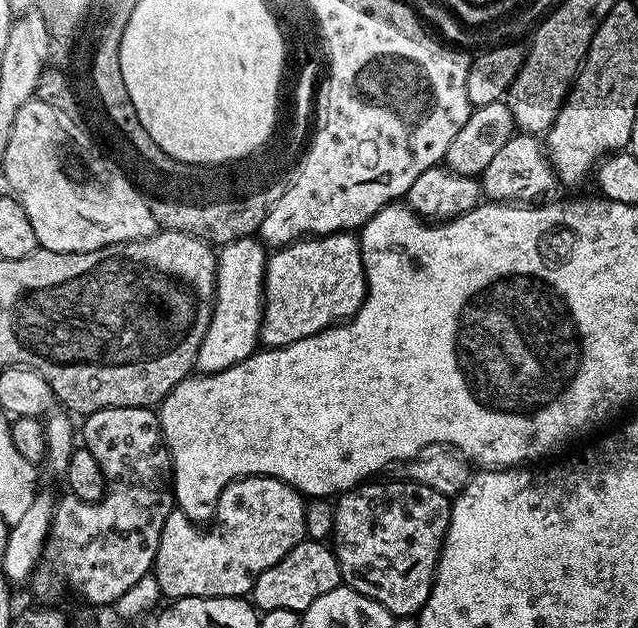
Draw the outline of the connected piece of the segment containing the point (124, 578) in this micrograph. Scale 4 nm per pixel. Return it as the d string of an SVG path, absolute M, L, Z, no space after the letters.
M117 407L90 414L81 429L87 432L85 447L93 451L93 459L101 463L105 475L105 491L99 501L82 501L64 492L55 502L50 536L43 548L42 560L29 578L36 602L55 603L63 593L63 581L72 585L91 605L114 606L137 582L152 572L163 524L176 508L171 479L171 456L163 444L159 415L154 408Z

